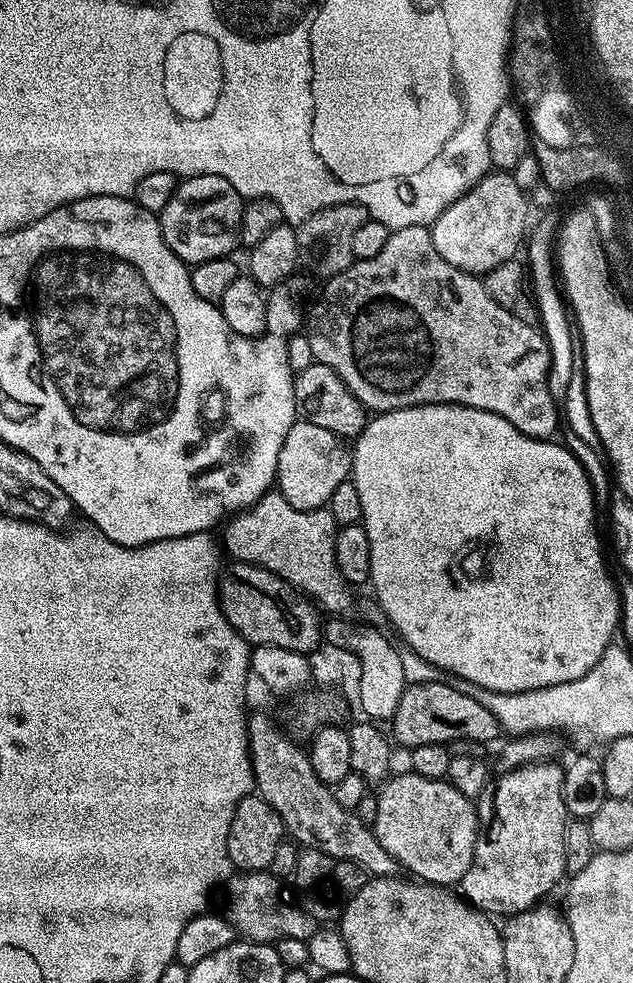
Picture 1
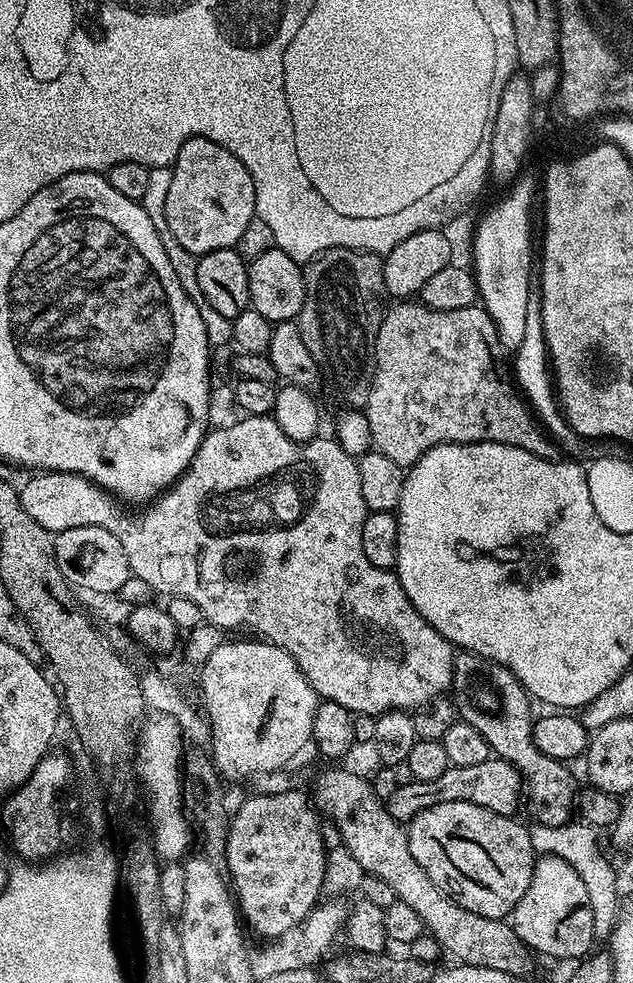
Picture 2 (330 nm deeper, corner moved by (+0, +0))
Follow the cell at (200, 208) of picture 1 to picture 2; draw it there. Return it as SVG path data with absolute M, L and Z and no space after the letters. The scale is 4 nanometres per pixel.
M191 136L178 150L176 163L170 168L171 172L168 189L164 192L163 227L166 232L168 227L167 235L172 235L180 250L193 258L205 256L207 252L214 250L235 248L242 238L242 230L246 230L246 226L250 226L256 216L256 191L246 166L242 166L242 162L234 158L230 150L218 146L218 142L210 142L210 138L205 136Z

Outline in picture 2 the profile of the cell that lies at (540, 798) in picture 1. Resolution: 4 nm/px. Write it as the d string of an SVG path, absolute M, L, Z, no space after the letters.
M541 855L533 863L528 877L528 889L520 899L518 913L520 917L514 920L514 927L518 938L523 944L528 945L533 953L541 952L544 956L553 956L556 960L579 961L593 951L591 906L588 904L586 888L583 880L574 870L574 866L558 856Z

